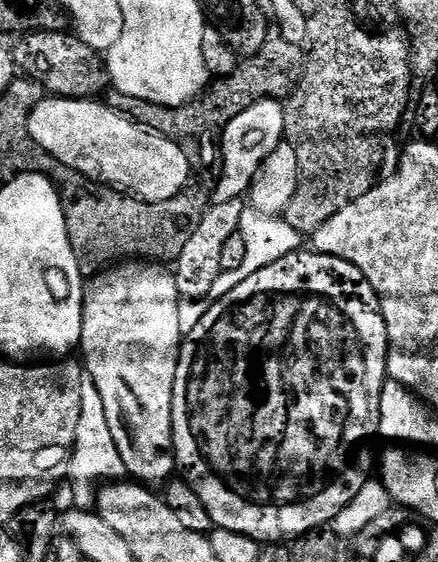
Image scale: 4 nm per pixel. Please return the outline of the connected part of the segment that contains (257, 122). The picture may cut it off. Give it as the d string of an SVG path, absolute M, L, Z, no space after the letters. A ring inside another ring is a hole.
M261 98L259 102L252 102L247 110L237 110L227 127L227 138L224 143L224 173L222 182L214 182L214 194L217 199L234 200L247 195L251 188L252 178L258 172L259 166L272 151L279 151L280 138L285 137L284 116L282 106L275 98Z

